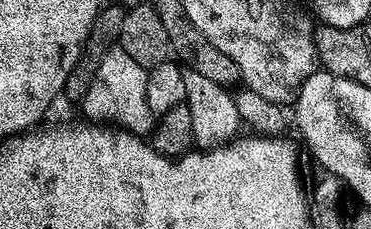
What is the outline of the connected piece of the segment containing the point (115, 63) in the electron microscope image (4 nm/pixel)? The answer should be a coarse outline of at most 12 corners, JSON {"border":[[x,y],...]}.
{"border":[[117,44],[81,103],[84,119],[150,135],[147,70]]}

